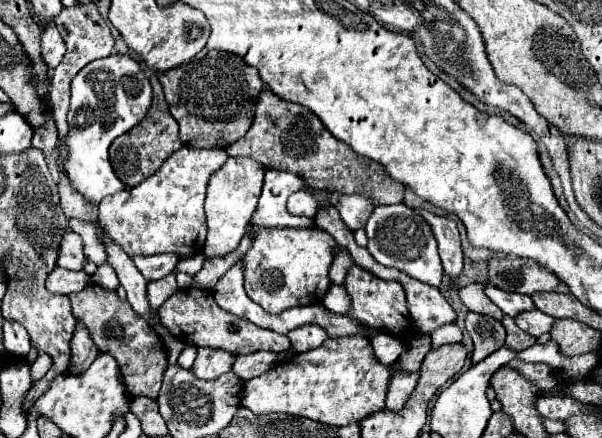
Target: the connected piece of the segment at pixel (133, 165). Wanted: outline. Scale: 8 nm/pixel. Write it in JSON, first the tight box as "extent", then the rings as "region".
{"extent":[110,77,184,187],"region":[[[150,77],[150,83],[152,83],[152,89],[154,89],[154,99],[152,99],[150,113],[142,119],[142,125],[138,125],[138,129],[130,129],[130,133],[118,137],[110,145],[112,169],[114,169],[114,173],[118,173],[118,177],[122,177],[122,181],[128,187],[134,187],[140,181],[154,175],[174,151],[184,147],[184,143],[178,139],[178,123],[168,111],[168,103],[164,99],[160,81],[156,77]]]}

